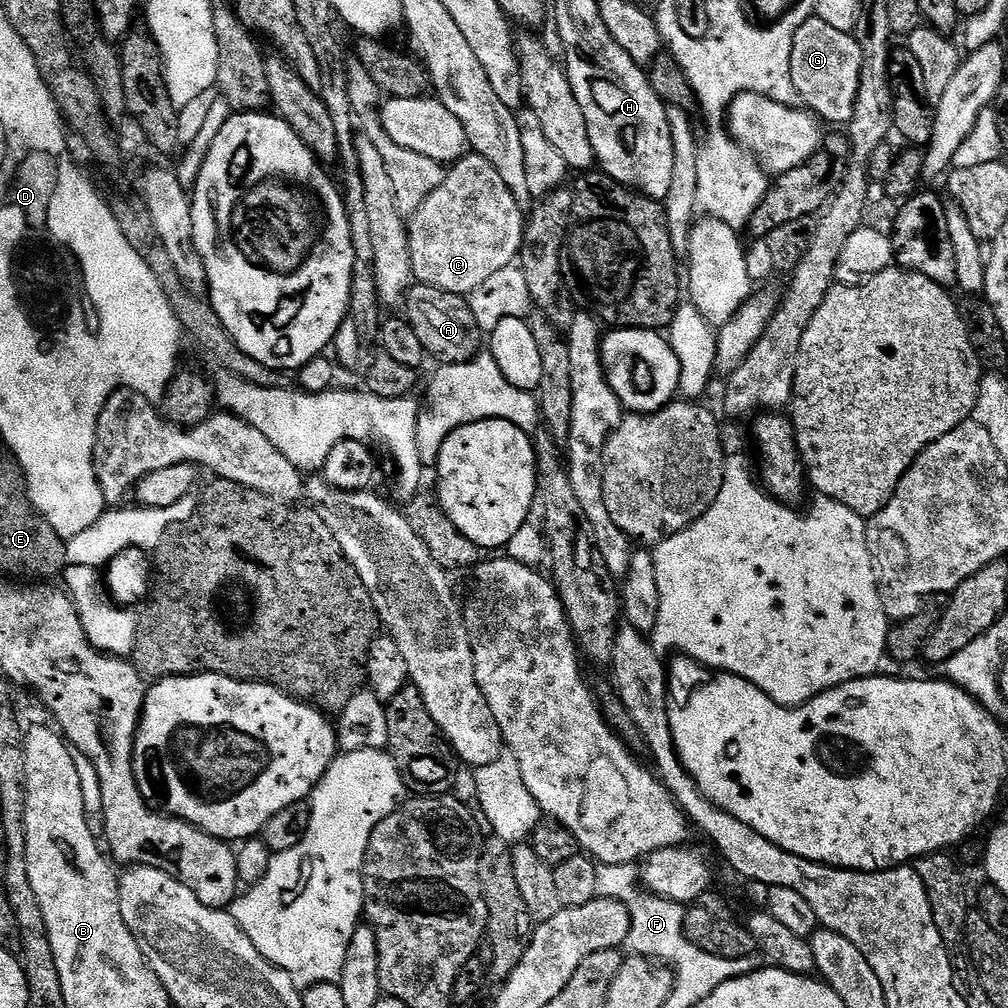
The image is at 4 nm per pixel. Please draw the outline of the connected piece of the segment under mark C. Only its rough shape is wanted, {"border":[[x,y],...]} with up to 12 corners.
{"border":[[465,154],[407,221],[415,283],[467,297],[525,211]]}

